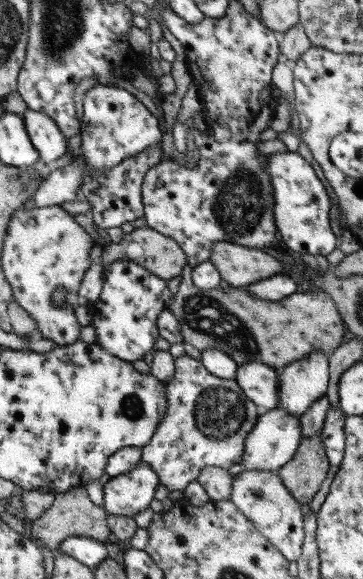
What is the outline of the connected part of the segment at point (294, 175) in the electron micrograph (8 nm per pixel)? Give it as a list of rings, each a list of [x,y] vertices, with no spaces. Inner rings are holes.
[[[289,151],[269,155],[269,160],[264,164],[264,167],[266,167],[266,173],[270,175],[270,183],[272,183],[272,197],[274,197],[272,215],[274,215],[274,225],[276,225],[280,247],[288,252],[294,251],[300,254],[321,254],[322,256],[330,254],[337,247],[337,241],[330,228],[328,218],[330,197],[326,193],[324,184],[316,176],[314,168],[298,153]]]

